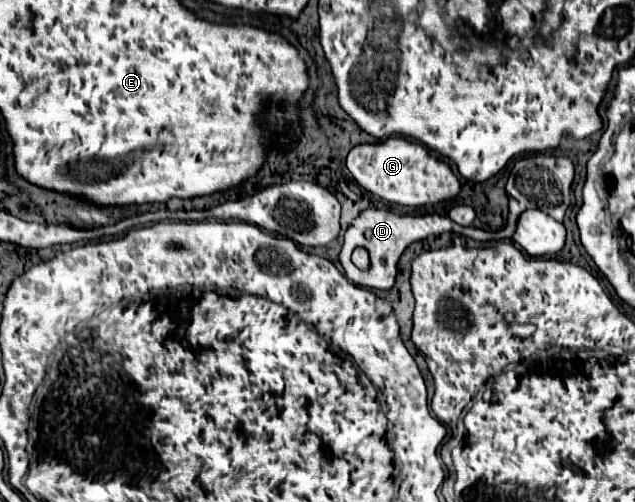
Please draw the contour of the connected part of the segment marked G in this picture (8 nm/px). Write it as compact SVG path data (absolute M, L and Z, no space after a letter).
M389 137L385 141L359 143L351 147L347 155L347 169L363 189L391 203L409 207L435 205L439 201L457 197L461 191L461 183L451 171L449 163L431 155L425 145L403 137Z

